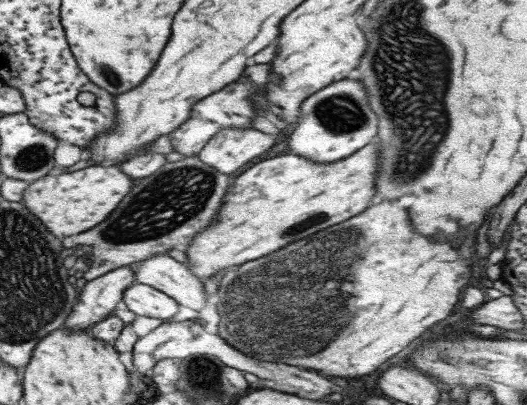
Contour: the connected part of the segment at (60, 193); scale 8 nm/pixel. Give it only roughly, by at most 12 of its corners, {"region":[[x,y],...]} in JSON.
{"region":[[119,165],[28,183],[19,202],[51,235],[101,223],[131,191]]}

